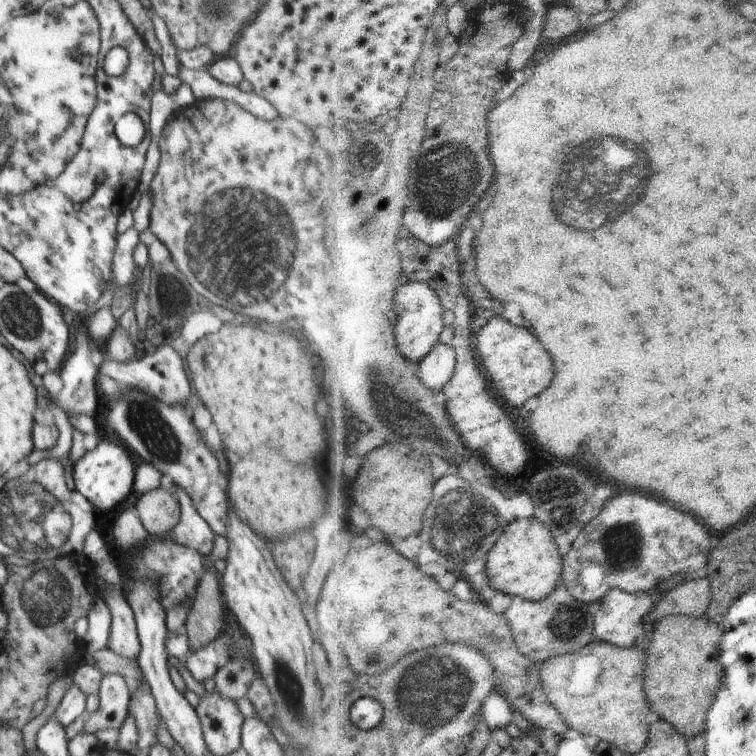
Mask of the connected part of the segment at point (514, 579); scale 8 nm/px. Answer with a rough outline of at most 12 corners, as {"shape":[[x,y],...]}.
{"shape":[[536,516],[509,523],[492,549],[498,592],[532,602],[565,574],[555,533]]}

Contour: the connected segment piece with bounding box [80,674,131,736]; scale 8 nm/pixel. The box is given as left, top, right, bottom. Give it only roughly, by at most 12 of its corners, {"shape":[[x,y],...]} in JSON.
{"shape":[[103,674],[100,704],[80,734],[119,730],[130,712],[131,685]]}

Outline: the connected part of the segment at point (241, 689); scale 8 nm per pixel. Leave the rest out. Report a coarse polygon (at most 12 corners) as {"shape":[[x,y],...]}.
{"shape":[[229,659],[214,674],[215,691],[228,700],[248,696],[258,676],[249,660]]}

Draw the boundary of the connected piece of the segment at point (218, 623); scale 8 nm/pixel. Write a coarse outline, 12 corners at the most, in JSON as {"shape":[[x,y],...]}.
{"shape":[[207,563],[183,628],[190,654],[224,631],[219,574]]}

